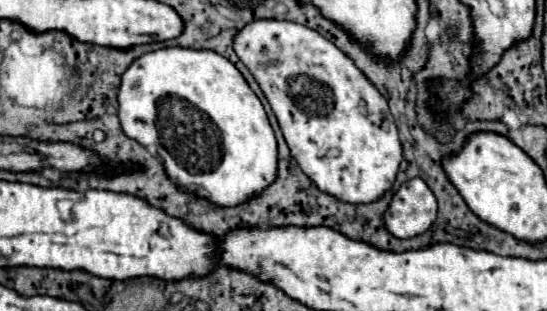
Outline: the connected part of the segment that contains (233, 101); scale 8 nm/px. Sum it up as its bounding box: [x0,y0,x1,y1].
[119,48,277,208]

